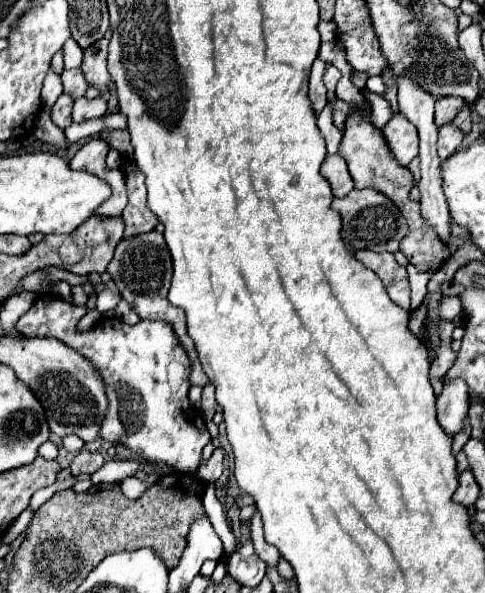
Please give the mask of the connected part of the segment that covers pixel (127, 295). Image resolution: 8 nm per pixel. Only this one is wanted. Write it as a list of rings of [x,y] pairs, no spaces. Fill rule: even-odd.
[[[151,231],[151,233],[143,233],[143,235],[137,235],[133,239],[123,239],[117,249],[115,249],[115,257],[113,261],[109,263],[109,273],[115,281],[115,285],[119,287],[119,291],[123,293],[123,299],[135,309],[135,313],[141,317],[141,319],[163,319],[167,323],[173,325],[175,329],[175,335],[179,337],[181,345],[185,347],[191,363],[193,363],[193,371],[191,371],[191,385],[205,385],[209,379],[197,359],[197,351],[195,351],[195,345],[191,341],[191,337],[187,335],[187,327],[185,327],[185,313],[183,309],[171,305],[167,301],[167,291],[169,291],[169,283],[171,283],[171,255],[169,255],[169,249],[165,245],[165,239],[161,233],[157,231]]]

